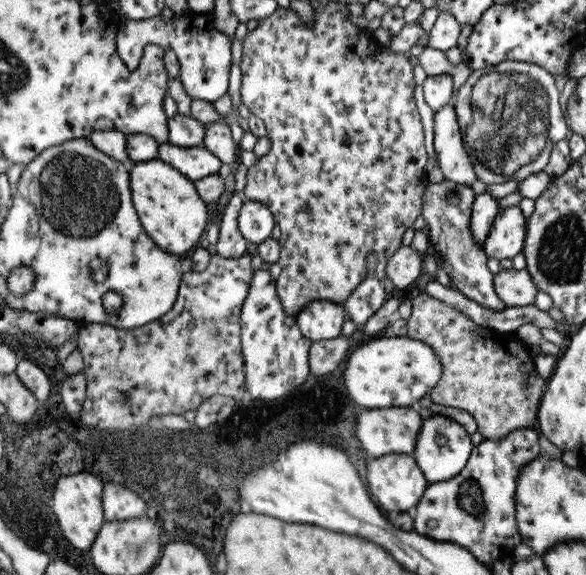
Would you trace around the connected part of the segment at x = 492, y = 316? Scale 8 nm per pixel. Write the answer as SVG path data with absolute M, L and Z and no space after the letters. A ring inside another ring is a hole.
M432 280L424 285L423 292L432 298L445 302L448 306L458 309L472 322L484 327L490 327L499 332L513 332L522 324L534 324L540 328L554 328L556 321L550 315L536 306L504 307L501 311L488 310L479 306L473 300L466 298L460 291L438 284Z

